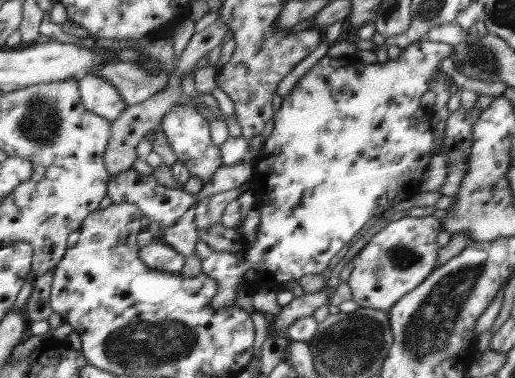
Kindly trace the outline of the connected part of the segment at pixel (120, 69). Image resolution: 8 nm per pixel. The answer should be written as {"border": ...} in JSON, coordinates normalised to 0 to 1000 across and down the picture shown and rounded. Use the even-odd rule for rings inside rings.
{"border":[[[214,159],[206,175],[190,175],[179,196],[219,220],[249,283],[283,265],[303,243],[326,238],[326,193],[295,198],[280,188],[268,164]]]}

